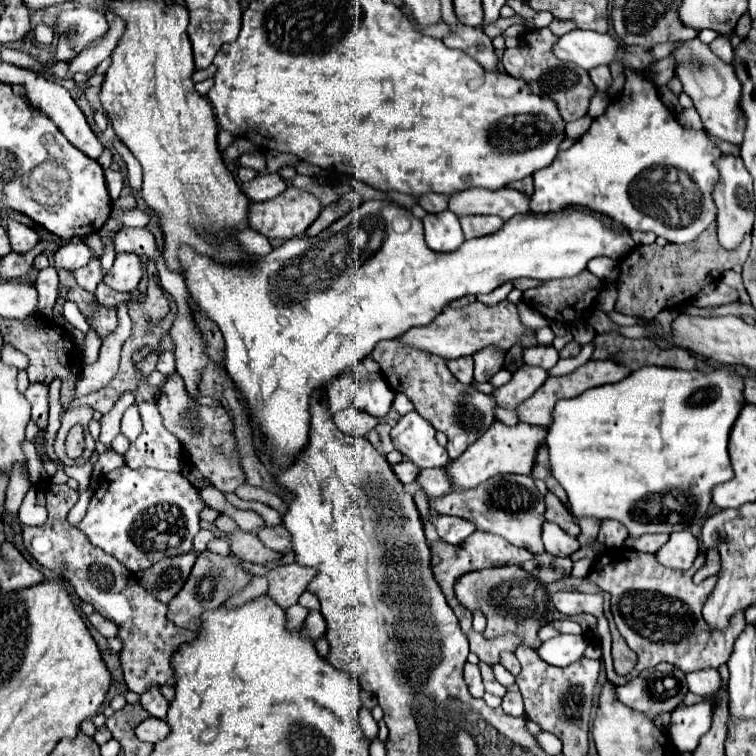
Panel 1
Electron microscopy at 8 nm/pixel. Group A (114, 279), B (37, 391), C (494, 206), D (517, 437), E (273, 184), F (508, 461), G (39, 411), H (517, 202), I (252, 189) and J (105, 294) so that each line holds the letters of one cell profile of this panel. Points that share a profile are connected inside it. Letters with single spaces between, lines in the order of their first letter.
A
B G
C H
D F
E I
J

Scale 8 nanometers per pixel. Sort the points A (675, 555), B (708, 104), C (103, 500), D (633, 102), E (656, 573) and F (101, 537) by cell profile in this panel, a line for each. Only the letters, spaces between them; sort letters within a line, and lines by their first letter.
A
B
C F
D
E

